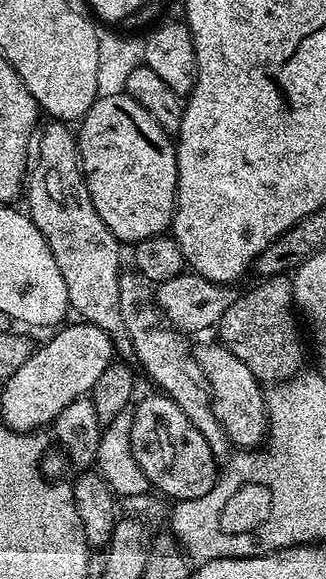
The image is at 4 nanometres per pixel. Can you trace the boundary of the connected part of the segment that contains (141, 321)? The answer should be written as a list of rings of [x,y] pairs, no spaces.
[[[135,271],[121,272],[120,310],[134,343],[135,360],[140,361],[153,383],[160,388],[157,390],[178,403],[182,415],[186,415],[190,423],[194,423],[194,427],[202,431],[202,439],[210,443],[210,451],[218,459],[227,458],[230,442],[222,423],[218,423],[212,410],[212,396],[208,390],[206,375],[202,375],[202,367],[198,367],[193,346],[188,346],[189,338],[185,334],[162,323],[162,314],[154,300],[153,286]]]

